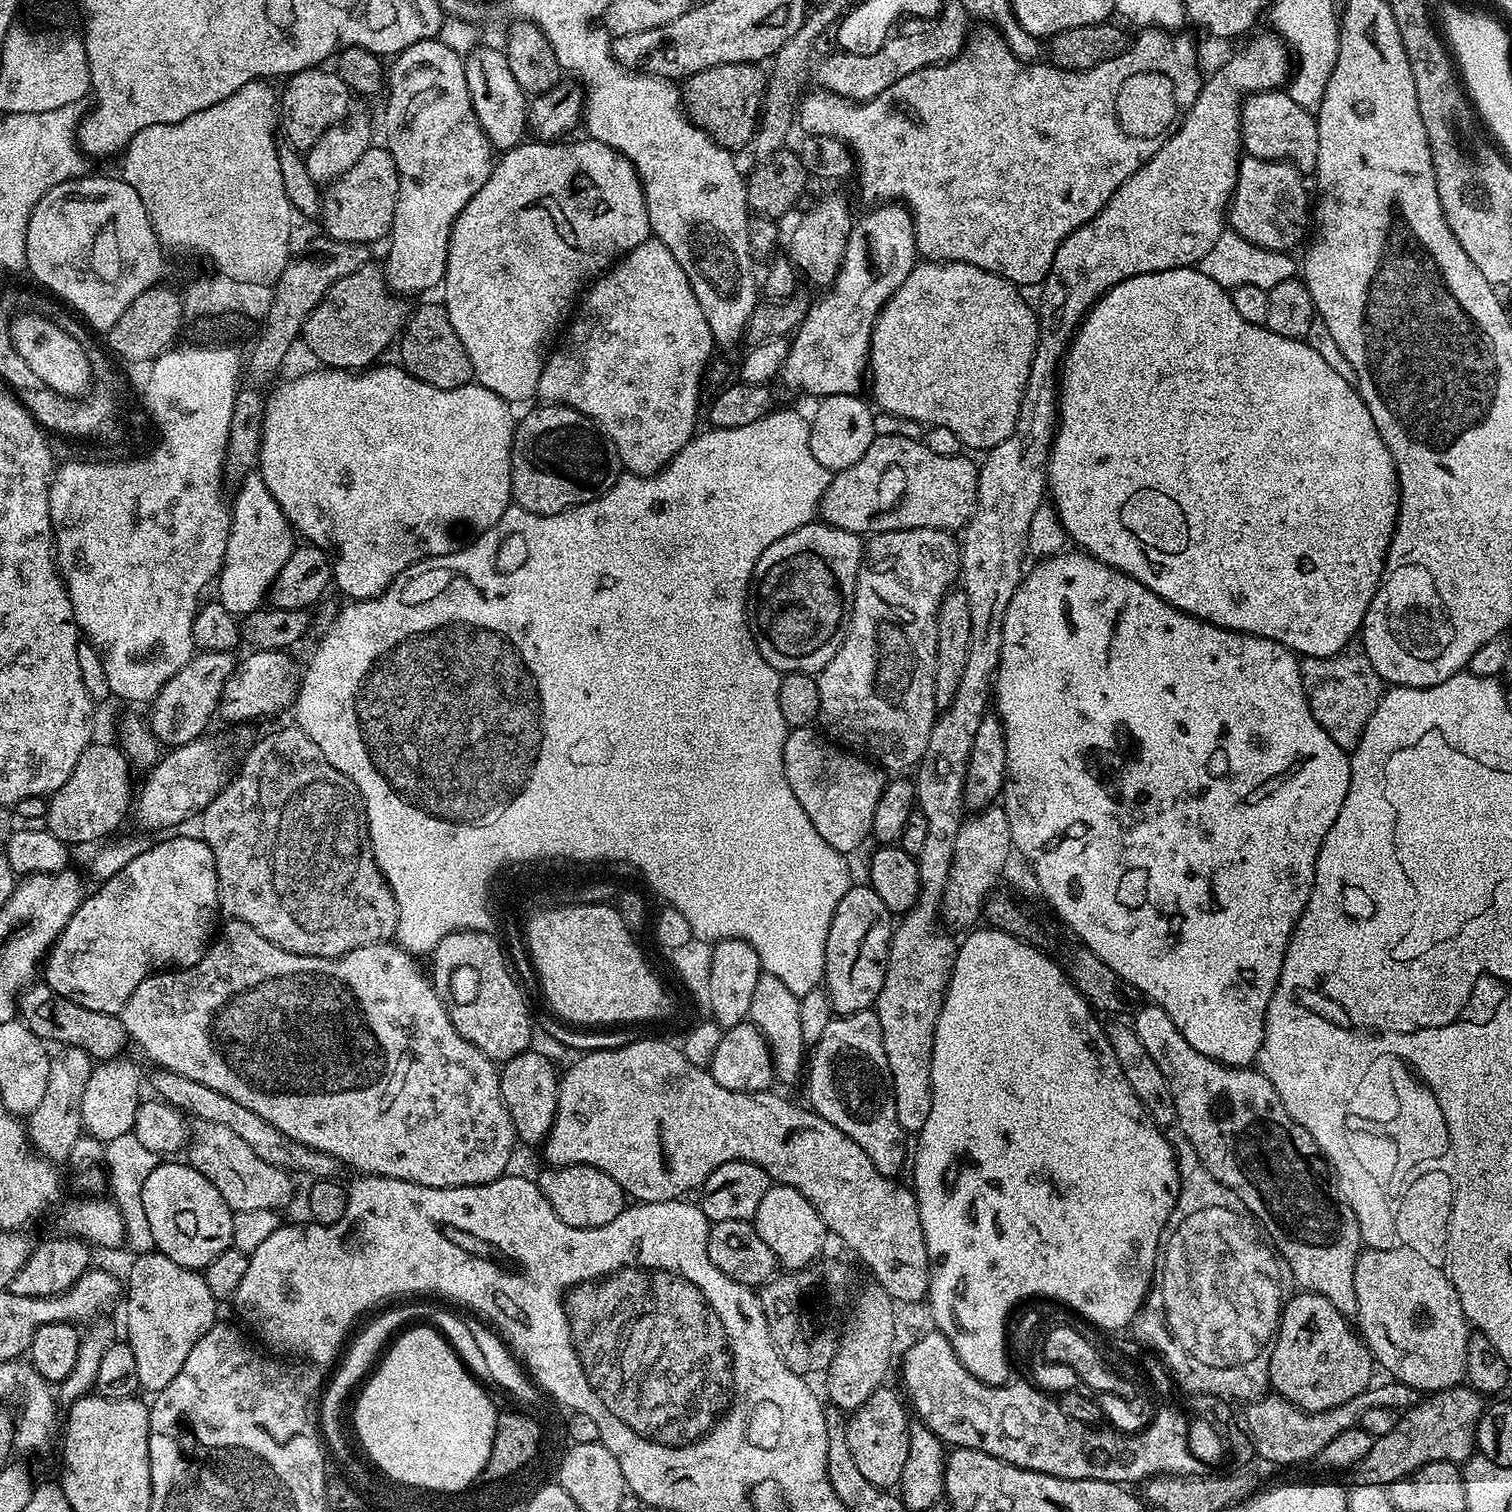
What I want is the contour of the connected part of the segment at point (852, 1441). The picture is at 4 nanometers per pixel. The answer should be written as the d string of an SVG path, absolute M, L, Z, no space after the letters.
M888 1387L874 1390L874 1394L870 1394L870 1398L866 1398L866 1402L862 1402L862 1406L847 1417L846 1442L850 1458L854 1458L854 1466L858 1466L862 1478L875 1488L892 1490L899 1485L902 1470L906 1470L906 1454L910 1450L910 1412L901 1393Z

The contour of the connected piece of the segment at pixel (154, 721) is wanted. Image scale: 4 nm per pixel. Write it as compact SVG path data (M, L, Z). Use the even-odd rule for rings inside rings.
M197 651L186 666L162 686L162 690L151 701L150 723L156 739L166 746L188 744L199 740L217 715L220 695L226 686L226 678L236 669L237 657L230 652Z

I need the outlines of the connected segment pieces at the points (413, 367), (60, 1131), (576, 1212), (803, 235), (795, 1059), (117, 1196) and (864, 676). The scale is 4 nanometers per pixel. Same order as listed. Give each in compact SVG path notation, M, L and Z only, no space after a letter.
M443 303L424 304L416 313L407 317L398 336L400 344L399 363L411 374L435 388L454 390L473 383L470 354L462 346L462 338L454 334L450 326L450 314L446 314Z
M61 1047L57 1052L60 1053L55 1053L50 1062L50 1082L46 1082L42 1103L26 1120L28 1138L35 1151L53 1162L66 1159L82 1137L82 1094L86 1094L86 1082L90 1082L94 1067L94 1061L86 1050Z
M571 1164L565 1168L548 1166L545 1169L545 1172L538 1176L540 1192L546 1202L550 1202L558 1218L566 1222L566 1226L601 1228L614 1222L614 1218L618 1218L618 1214L622 1214L626 1207L626 1193L618 1186L618 1182L614 1182L614 1178L602 1174L602 1170L585 1164Z
M820 200L800 221L788 240L786 255L801 277L804 276L816 288L827 289L840 269L840 263L846 250L848 235L854 223L854 216L840 200Z
M761 974L758 986L754 986L754 998L750 1001L748 1020L764 1035L768 1052L772 1056L772 1074L777 1081L792 1084L801 1079L802 1067L806 1062L806 1045L802 1034L798 1006L800 997L794 995L779 978Z
M127 1132L118 1138L107 1141L103 1145L106 1169L106 1184L112 1193L111 1199L120 1210L120 1223L122 1225L122 1240L132 1254L151 1252L155 1249L154 1234L150 1234L150 1221L146 1219L146 1209L142 1206L142 1188L146 1186L146 1178L150 1178L150 1170L154 1170L158 1157L154 1150L142 1146L134 1133Z
M941 528L875 533L869 539L872 541L867 541L866 555L856 579L846 638L834 658L818 673L823 731L835 743L863 754L892 774L904 774L907 768L912 770L919 765L938 715L934 690L936 615L960 575L960 545L954 537L952 532L943 532Z

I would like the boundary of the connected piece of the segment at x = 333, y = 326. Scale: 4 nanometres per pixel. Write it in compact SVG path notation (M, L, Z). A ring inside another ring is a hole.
M370 262L359 268L354 274L344 276L318 302L318 306L308 315L302 329L302 344L309 348L320 359L321 365L330 368L346 368L349 370L367 370L377 363L376 360L388 348L388 343L397 339L406 320L406 311L396 300L397 297L386 287L383 271L375 268Z

